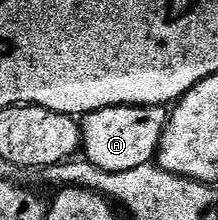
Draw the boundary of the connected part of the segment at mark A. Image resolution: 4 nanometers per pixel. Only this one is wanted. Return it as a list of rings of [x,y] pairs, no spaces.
[[[105,107],[81,116],[81,150],[84,158],[96,169],[108,169],[108,173],[124,173],[128,169],[140,169],[140,165],[154,163],[160,137],[164,133],[170,111],[161,107]]]

